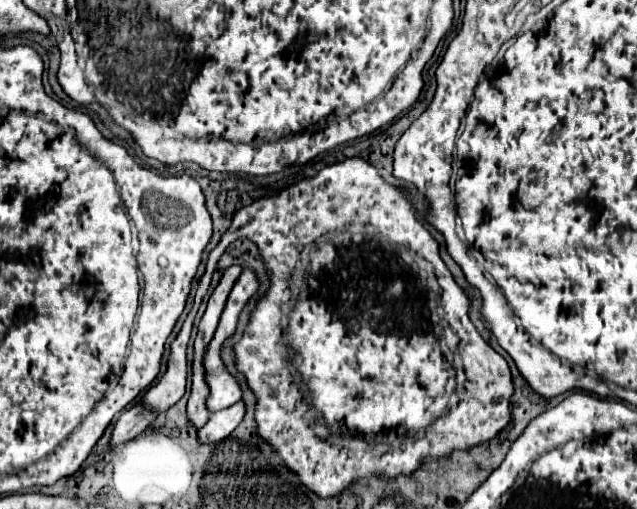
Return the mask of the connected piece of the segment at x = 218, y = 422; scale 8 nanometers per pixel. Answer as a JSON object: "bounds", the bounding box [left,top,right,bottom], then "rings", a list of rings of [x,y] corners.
{"bounds":[199,402,245,444],"rings":[[[237,402],[225,410],[213,412],[209,422],[199,430],[199,442],[203,444],[215,444],[223,438],[227,438],[245,418],[245,402]]]}

